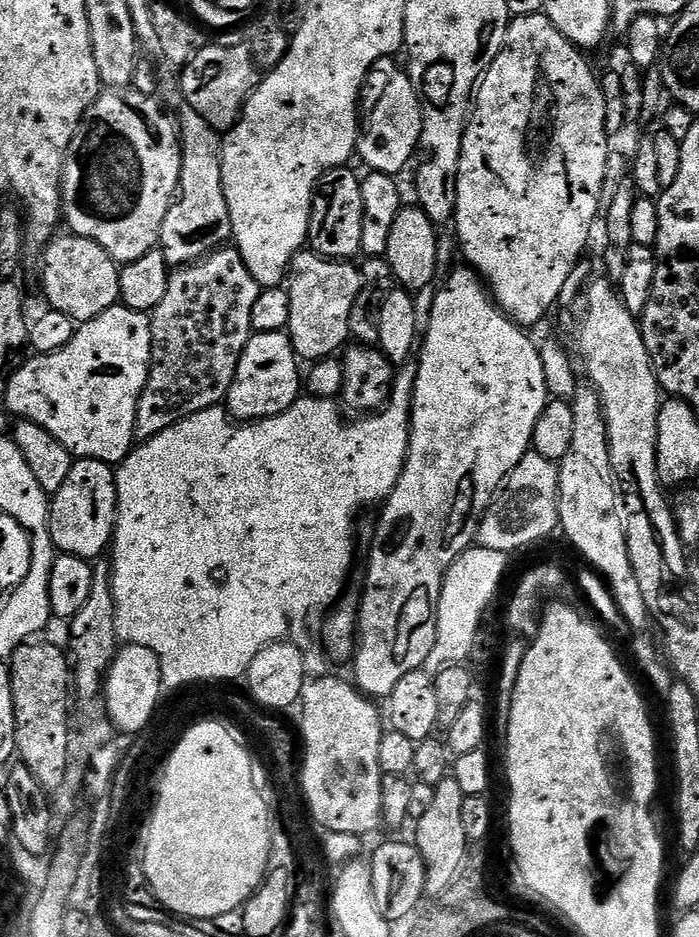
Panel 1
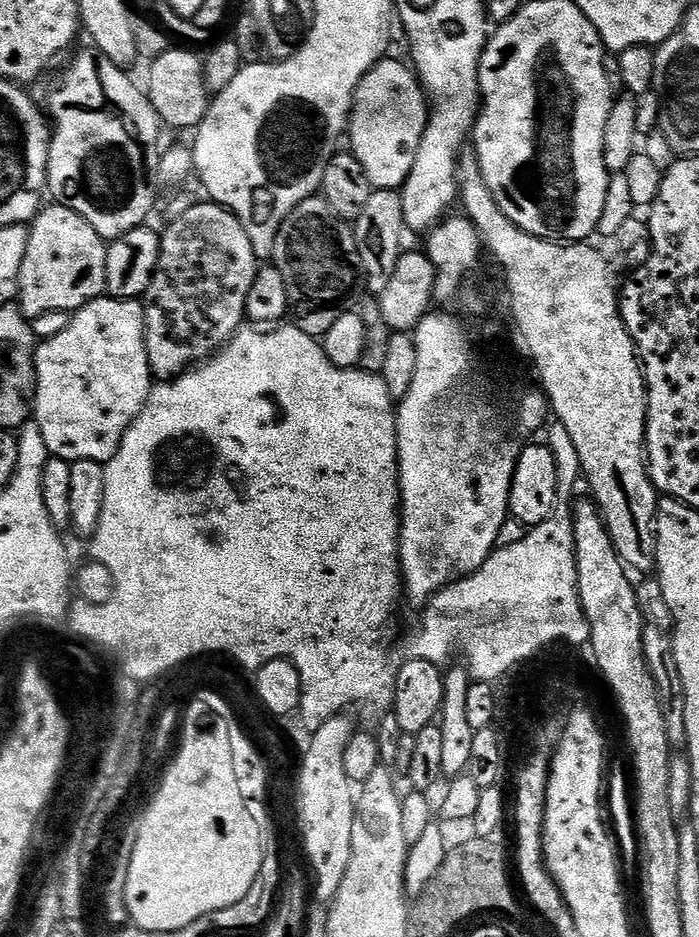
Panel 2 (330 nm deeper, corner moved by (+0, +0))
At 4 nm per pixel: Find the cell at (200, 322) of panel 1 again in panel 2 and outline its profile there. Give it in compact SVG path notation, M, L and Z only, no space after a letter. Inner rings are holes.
M193 203L192 207L186 210L186 214L182 214L182 218L171 221L167 225L169 228L163 229L160 238L158 266L150 278L150 286L144 291L142 297L144 305L144 341L148 351L148 365L152 367L153 373L160 378L175 377L177 374L207 360L208 357L215 356L240 331L246 320L247 295L250 294L250 288L254 286L255 276L258 271L258 257L254 252L254 246L250 246L250 234L246 234L240 219L234 213L228 211L227 208L223 208L221 204L203 203Z

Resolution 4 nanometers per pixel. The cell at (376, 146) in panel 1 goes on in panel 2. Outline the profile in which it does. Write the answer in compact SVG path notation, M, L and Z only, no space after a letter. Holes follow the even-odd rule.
M391 58L379 60L364 75L352 97L350 151L362 162L362 170L366 170L366 178L376 190L403 189L428 125L429 101L415 71L404 64Z

